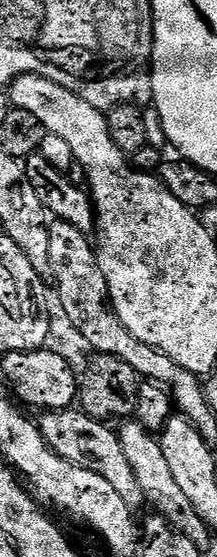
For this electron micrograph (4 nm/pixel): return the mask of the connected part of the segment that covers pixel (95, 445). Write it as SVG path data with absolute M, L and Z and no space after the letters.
M79 407L50 409L42 412L36 418L36 423L37 430L43 435L43 439L60 457L79 467L87 467L87 471L95 471L95 475L103 475L103 479L107 479L107 483L115 487L123 503L127 503L130 507L142 504L139 483L136 482L135 472L123 453L116 428L108 429L110 426L106 422L96 421Z

